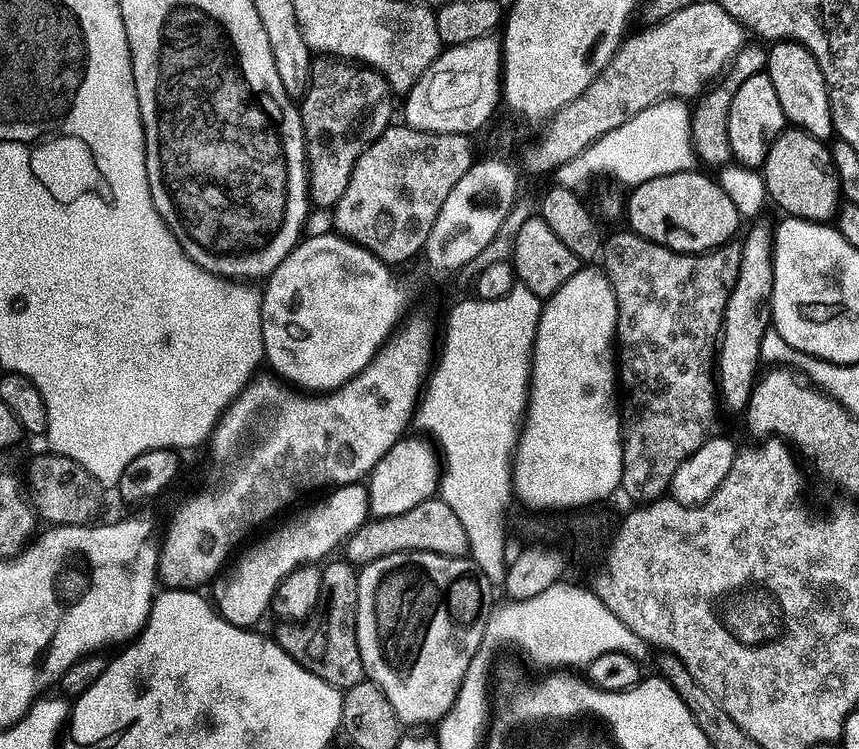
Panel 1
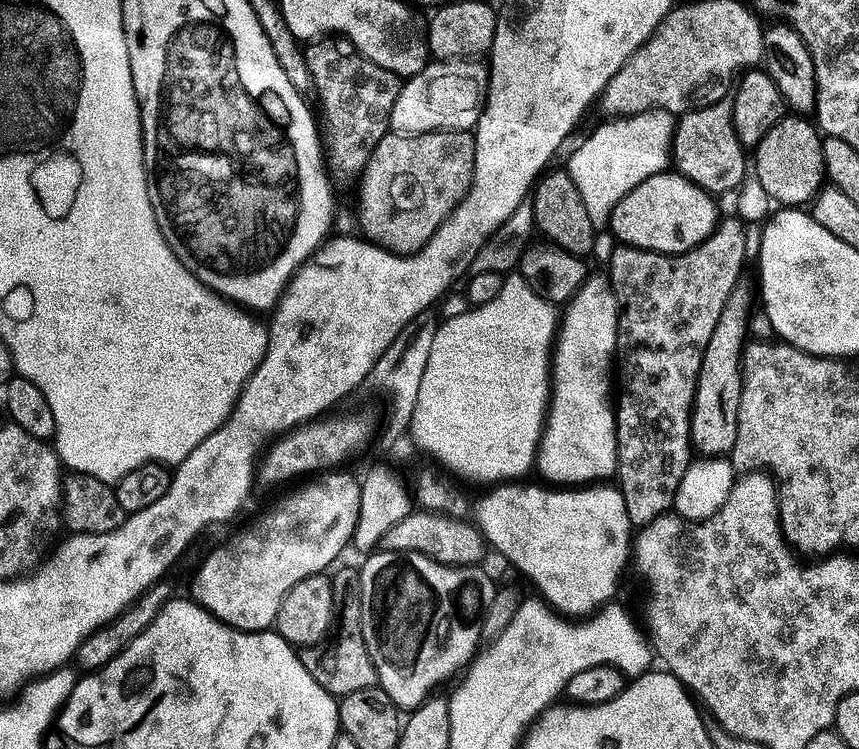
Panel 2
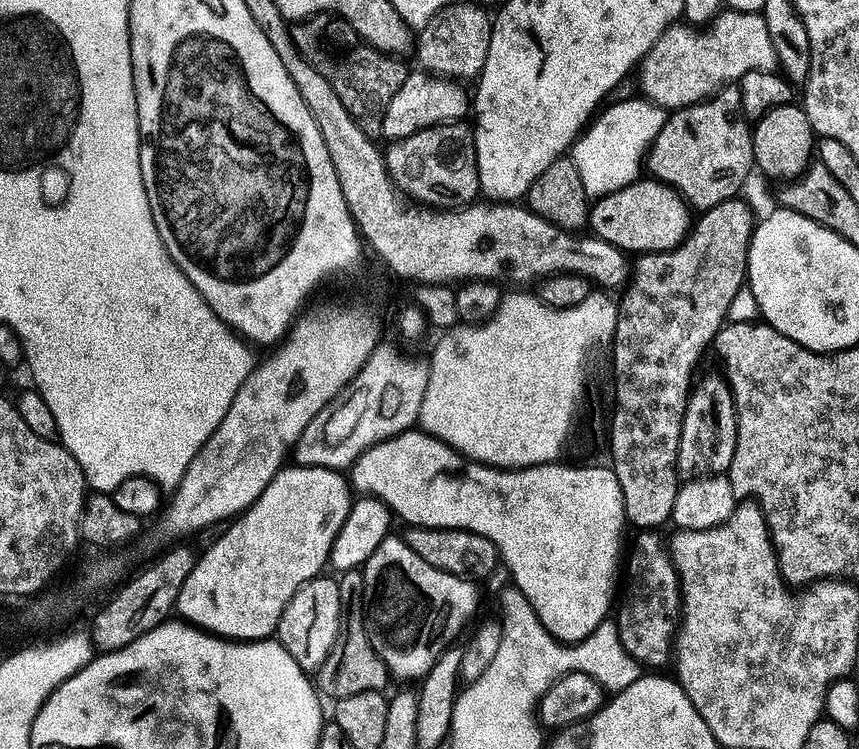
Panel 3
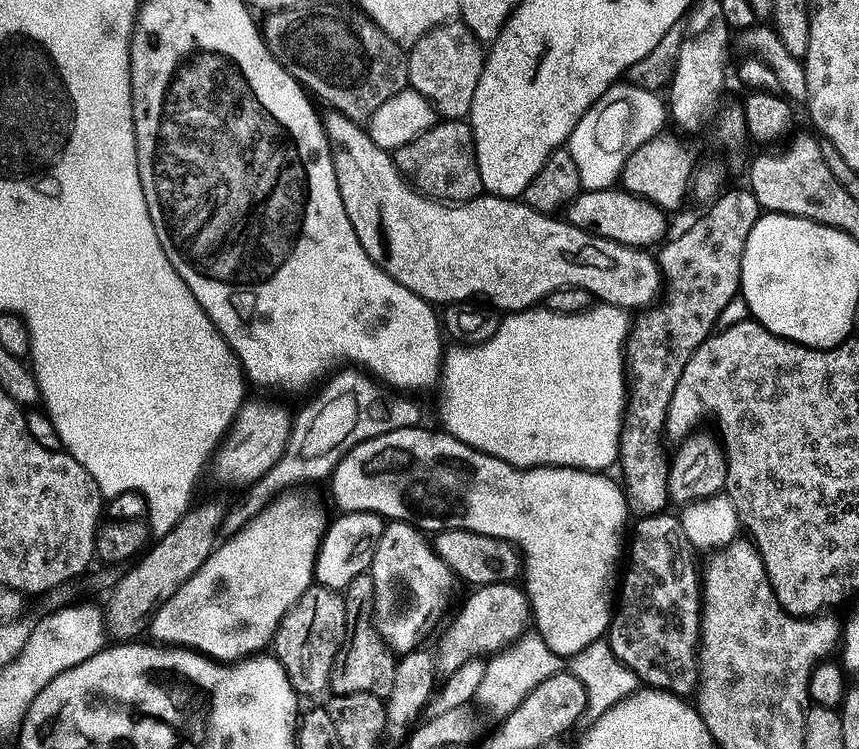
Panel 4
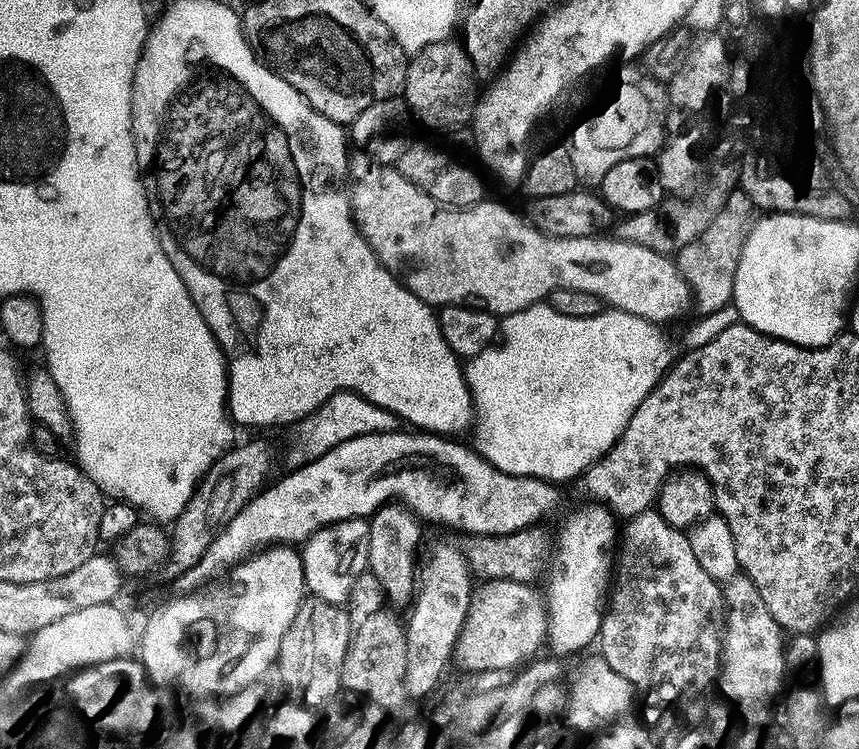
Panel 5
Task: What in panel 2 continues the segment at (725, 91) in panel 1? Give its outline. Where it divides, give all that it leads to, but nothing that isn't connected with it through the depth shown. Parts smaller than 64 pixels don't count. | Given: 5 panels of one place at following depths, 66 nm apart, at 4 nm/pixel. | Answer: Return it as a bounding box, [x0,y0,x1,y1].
[673,98,750,196]

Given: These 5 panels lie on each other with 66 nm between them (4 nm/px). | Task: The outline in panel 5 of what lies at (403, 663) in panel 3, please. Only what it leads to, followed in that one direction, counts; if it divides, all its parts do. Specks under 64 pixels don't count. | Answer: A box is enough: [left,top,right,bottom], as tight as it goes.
[367,506,424,610]

